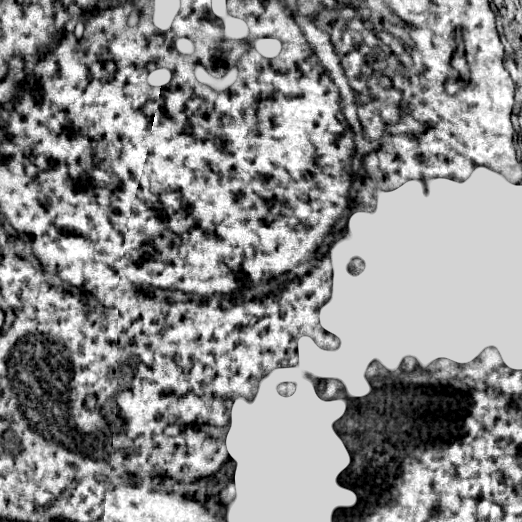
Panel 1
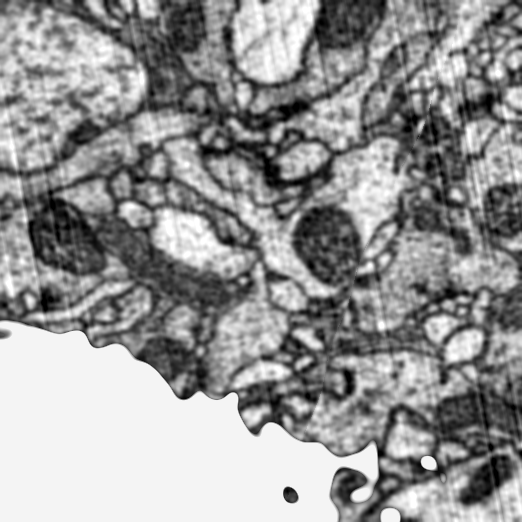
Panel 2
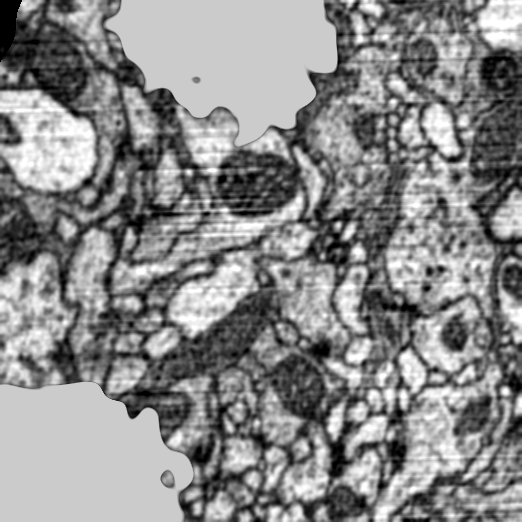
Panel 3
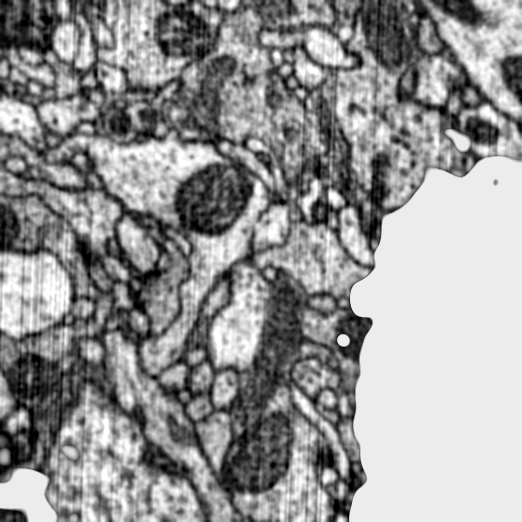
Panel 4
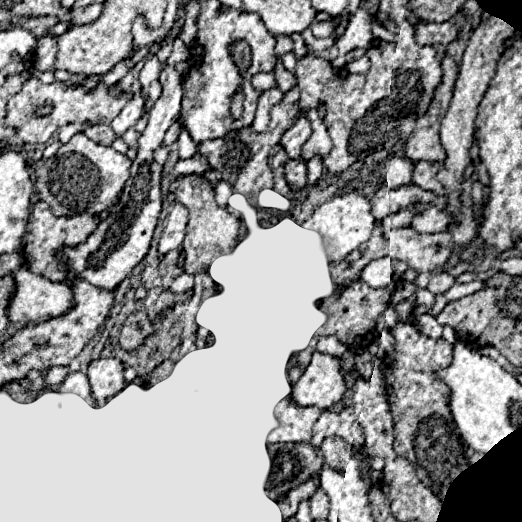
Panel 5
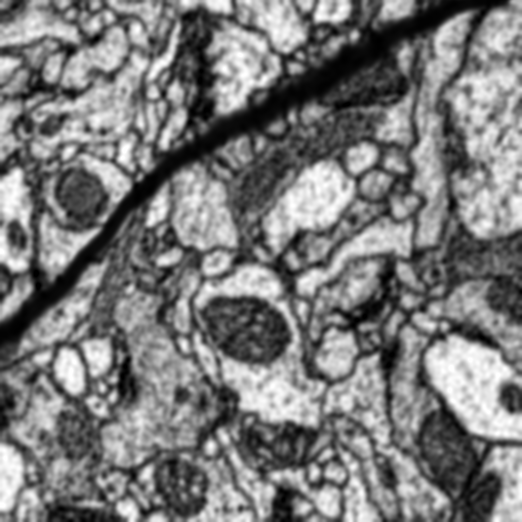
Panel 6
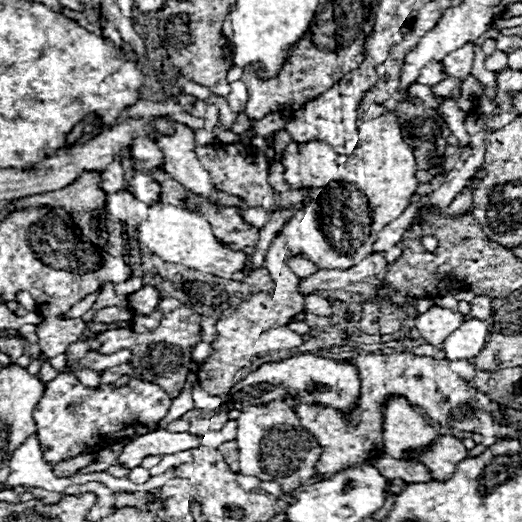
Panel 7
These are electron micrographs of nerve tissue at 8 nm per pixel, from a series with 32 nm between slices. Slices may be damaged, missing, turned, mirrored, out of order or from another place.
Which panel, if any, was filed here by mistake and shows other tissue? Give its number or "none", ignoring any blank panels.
1

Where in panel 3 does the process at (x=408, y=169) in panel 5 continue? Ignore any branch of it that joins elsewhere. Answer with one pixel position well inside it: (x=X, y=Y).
(x=158, y=345)

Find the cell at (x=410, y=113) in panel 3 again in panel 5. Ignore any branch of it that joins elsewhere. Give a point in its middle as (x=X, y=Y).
(x=105, y=379)

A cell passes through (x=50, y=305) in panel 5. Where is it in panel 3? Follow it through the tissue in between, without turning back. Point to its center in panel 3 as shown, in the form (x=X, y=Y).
(x=514, y=219)

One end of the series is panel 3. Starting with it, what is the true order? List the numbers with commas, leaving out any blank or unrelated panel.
3, 4, 2, 6, 7, 5

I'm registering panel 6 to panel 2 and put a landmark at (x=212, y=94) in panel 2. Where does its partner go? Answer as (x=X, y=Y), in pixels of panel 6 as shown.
(x=437, y=295)

